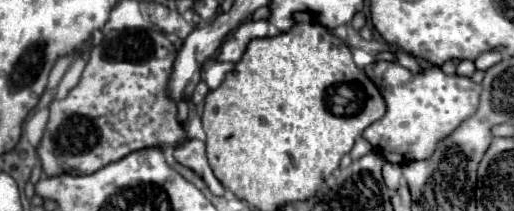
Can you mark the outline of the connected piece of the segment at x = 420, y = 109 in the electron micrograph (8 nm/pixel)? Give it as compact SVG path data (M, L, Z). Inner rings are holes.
M375 61L375 65L365 69L365 73L381 91L387 103L387 113L379 121L371 123L363 131L363 137L391 163L401 165L431 157L437 141L447 137L447 133L453 133L477 111L479 105L481 85L473 83L469 77L445 75L441 67L427 67L413 73L401 67L397 61Z

